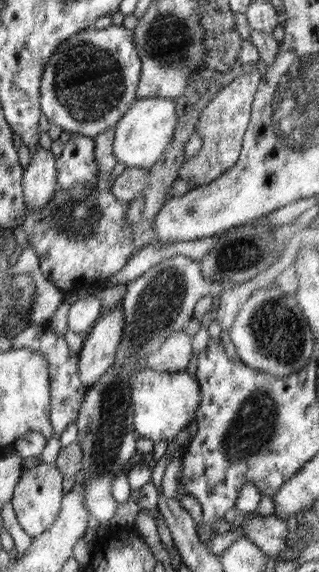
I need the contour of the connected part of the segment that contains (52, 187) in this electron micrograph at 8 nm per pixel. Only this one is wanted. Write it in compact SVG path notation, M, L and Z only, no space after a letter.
M42 147L37 148L31 157L28 167L24 169L24 194L26 206L39 212L59 192L59 180L56 180L58 162L50 150Z

